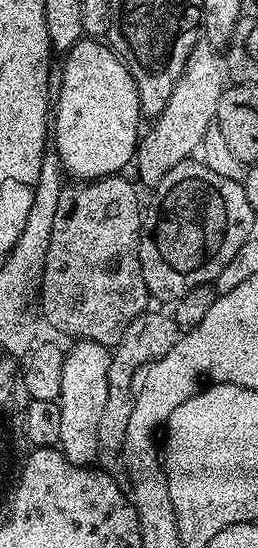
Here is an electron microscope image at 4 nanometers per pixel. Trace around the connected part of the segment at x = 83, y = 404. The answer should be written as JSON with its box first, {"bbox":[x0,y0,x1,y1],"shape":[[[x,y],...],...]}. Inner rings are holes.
{"bbox":[58,339,109,466],"shape":[[[79,339],[66,354],[61,371],[59,410],[61,411],[61,435],[58,448],[74,465],[90,466],[99,456],[99,428],[101,415],[105,415],[105,395],[109,395],[109,349],[97,342]]]}

